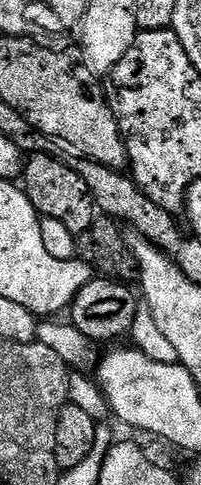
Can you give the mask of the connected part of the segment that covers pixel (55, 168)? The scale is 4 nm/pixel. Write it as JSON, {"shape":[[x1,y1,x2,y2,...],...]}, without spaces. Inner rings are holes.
{"shape":[[31,153,25,159,20,179,25,194,42,218,60,220,75,236,83,234,96,217,94,197,88,192,88,184,74,170,69,161,53,158,53,153]]}

